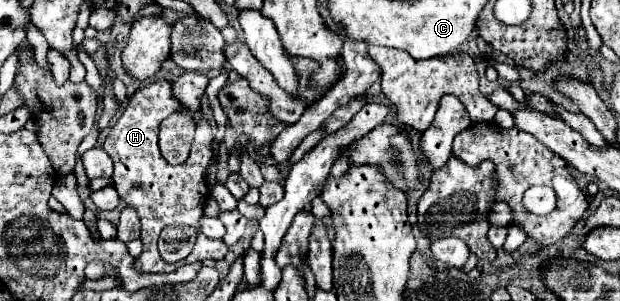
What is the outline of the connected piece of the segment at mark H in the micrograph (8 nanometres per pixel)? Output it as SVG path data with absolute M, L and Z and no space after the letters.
M161 79L151 85L139 87L137 93L131 97L123 115L109 129L109 135L103 143L105 153L113 159L113 165L115 165L115 173L111 177L113 187L117 189L119 197L127 205L135 205L141 225L143 225L143 231L141 231L143 253L135 259L135 269L141 273L169 273L169 271L175 271L175 269L179 269L187 263L195 263L195 261L207 261L207 259L219 261L229 251L227 245L223 245L223 241L213 241L213 239L207 239L201 235L197 239L191 255L185 257L183 261L169 265L159 255L157 239L159 239L159 233L163 227L167 227L171 223L185 223L185 225L199 223L205 201L209 197L209 187L207 187L203 173L205 173L209 161L213 159L213 153L211 153L213 131L201 111L191 113L191 117L197 123L197 133L195 133L195 141L193 141L189 159L185 163L173 167L161 157L159 145L157 145L157 131L159 131L159 123L171 113L187 113L187 109L183 109L183 105L179 105L179 101L175 101L175 97L171 97L169 81Z

